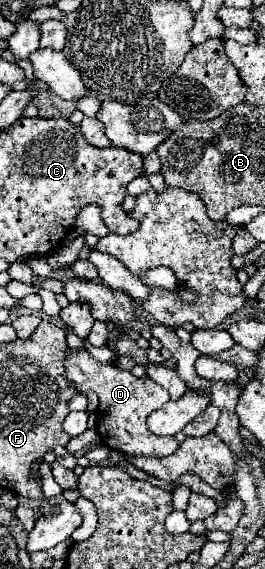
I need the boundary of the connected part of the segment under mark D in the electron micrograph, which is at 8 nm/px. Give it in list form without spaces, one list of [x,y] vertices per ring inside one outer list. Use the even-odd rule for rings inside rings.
[[[68,349],[66,377],[78,387],[80,393],[94,391],[100,399],[98,407],[98,435],[104,445],[126,453],[130,457],[166,457],[178,449],[174,439],[158,439],[146,429],[146,417],[170,401],[168,391],[162,385],[146,377],[134,377],[130,371],[122,371],[116,365],[102,365],[86,349]]]

